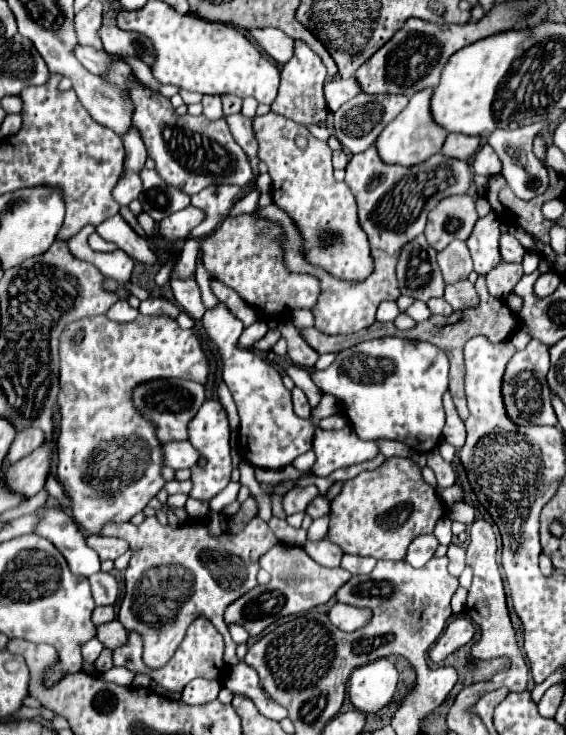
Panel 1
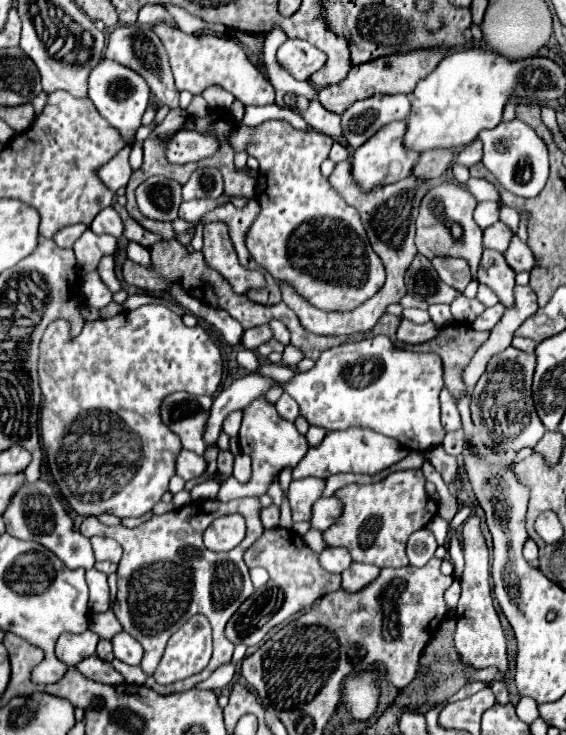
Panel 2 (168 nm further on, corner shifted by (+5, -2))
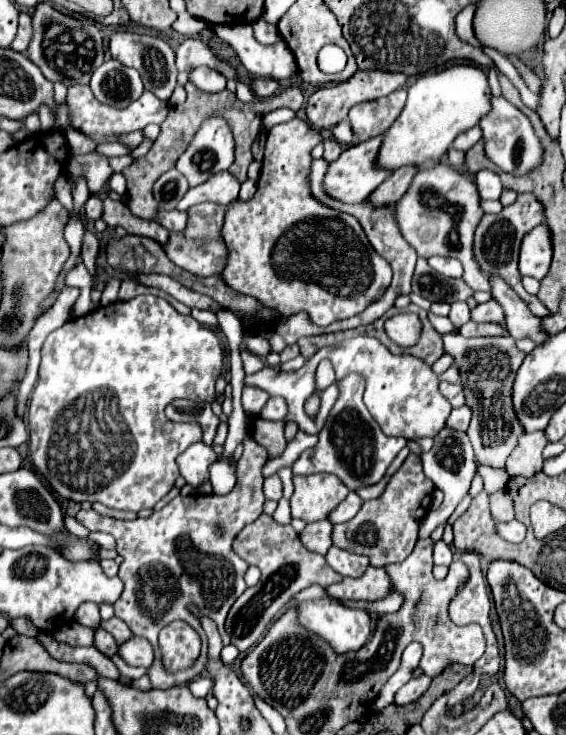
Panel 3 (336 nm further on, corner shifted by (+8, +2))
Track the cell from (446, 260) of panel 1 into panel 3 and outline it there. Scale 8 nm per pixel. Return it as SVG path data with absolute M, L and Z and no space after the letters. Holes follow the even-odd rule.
M433 256L427 260L429 266L443 274L443 276L451 276L451 278L461 278L463 276L463 266L459 260L453 260L453 258L443 258L443 256Z

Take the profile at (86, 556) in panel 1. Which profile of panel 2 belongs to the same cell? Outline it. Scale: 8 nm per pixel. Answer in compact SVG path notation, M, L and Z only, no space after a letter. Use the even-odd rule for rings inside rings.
M38 480L34 484L26 482L16 492L10 506L6 508L4 522L6 522L8 534L12 534L20 540L30 540L30 542L42 544L44 548L52 550L68 568L84 568L84 570L94 568L96 560L94 560L90 540L86 536L82 536L78 530L74 530L72 518L66 514L58 494L54 492L54 488L48 482L44 482L44 480Z

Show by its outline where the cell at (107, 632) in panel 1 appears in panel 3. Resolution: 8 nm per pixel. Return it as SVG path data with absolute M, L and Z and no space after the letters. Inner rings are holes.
M131 638L129 642L125 642L121 648L119 648L119 654L121 658L131 664L131 666L145 666L145 668L151 668L153 664L153 646L149 644L149 640L145 638Z

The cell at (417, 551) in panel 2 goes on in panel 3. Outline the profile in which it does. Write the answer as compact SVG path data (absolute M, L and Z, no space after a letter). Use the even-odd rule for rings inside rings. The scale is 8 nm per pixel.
M443 428L435 438L435 444L429 452L421 452L417 444L409 444L409 448L417 454L421 454L421 460L423 460L423 470L427 474L427 478L433 480L435 488L439 488L445 498L443 498L443 504L439 510L435 512L429 512L425 516L425 520L421 522L421 528L419 528L419 538L429 538L431 532L441 524L441 522L447 522L447 518L453 514L453 510L457 508L457 504L465 498L465 494L469 492L469 486L471 486L471 480L477 472L477 464L475 464L475 454L473 454L473 446L469 442L469 436L465 432L457 432L457 430L451 430L451 428Z

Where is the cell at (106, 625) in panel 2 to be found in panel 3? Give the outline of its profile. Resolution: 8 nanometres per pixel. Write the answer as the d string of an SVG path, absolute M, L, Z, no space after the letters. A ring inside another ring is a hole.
M111 618L111 620L107 620L107 622L101 622L101 626L103 626L107 632L113 634L113 638L117 640L119 646L121 646L125 640L133 638L133 632L129 630L129 626L123 624L119 618Z

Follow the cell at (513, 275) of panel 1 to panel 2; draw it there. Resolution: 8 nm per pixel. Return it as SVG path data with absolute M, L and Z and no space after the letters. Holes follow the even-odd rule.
M480 284L476 298L478 298L484 306L494 306L494 304L498 304L498 296L496 296L486 284Z

